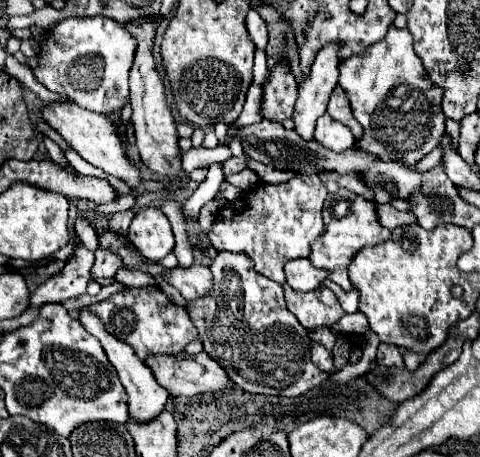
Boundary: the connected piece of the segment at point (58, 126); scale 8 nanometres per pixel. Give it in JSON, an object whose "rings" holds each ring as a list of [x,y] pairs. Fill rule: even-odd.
{"rings":[[[47,102],[41,108],[43,120],[89,164],[125,180],[131,188],[141,182],[141,172],[133,166],[133,162],[125,156],[119,136],[113,132],[113,122],[107,116],[97,116],[89,110],[79,108],[77,104],[71,102]]]}

